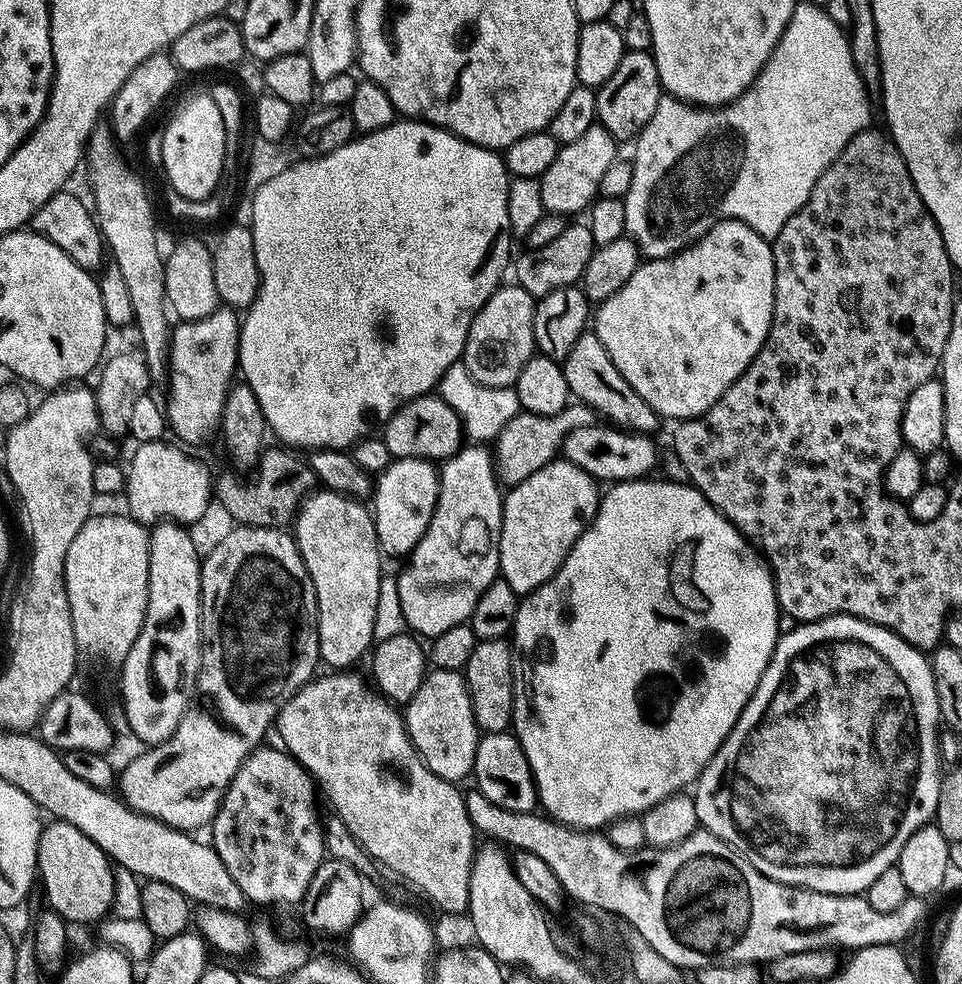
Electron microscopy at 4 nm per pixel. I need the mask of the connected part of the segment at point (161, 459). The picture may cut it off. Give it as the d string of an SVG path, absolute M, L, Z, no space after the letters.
M154 441L139 444L132 456L130 468L126 470L124 498L128 500L128 514L135 521L152 526L159 522L175 522L185 526L195 523L210 504L214 496L214 476L198 460L188 456L185 449L169 441Z

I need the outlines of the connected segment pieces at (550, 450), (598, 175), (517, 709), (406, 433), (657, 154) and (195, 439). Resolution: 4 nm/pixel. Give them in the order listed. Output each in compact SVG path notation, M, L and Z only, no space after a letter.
M579 402L569 403L568 407L553 416L539 416L521 410L514 418L510 418L510 422L506 422L506 426L497 434L494 441L496 474L501 485L520 484L526 478L530 478L530 474L542 470L542 466L551 464L563 449L564 439L566 434L570 434L570 430L578 430L580 426L590 426L597 423L597 420L597 413L587 404Z
M598 122L590 126L575 142L560 145L554 162L539 177L542 194L542 206L545 213L565 218L571 212L583 213L591 208L592 201L600 196L600 183L606 174L610 162L618 159L618 141L610 135Z
M641 478L638 480L622 480L611 485L607 493L603 493L599 508L596 509L596 517L592 523L584 529L584 533L576 539L574 546L568 552L568 557L562 562L562 566L540 588L527 593L517 603L516 621L510 633L514 641L514 652L518 657L518 679L515 681L516 694L512 697L512 723L516 740L522 746L526 754L526 762L532 771L532 777L536 783L536 795L541 809L551 819L560 824L567 824L570 828L583 828L585 830L604 830L615 820L621 820L623 816L640 816L650 811L658 802L662 802L667 796L675 792L685 791L689 786L695 785L700 779L700 771L714 758L714 754L722 746L722 742L730 734L730 730L738 722L746 702L754 694L766 666L770 662L772 652L776 649L776 642L780 636L778 632L778 616L781 612L776 603L776 587L772 581L772 569L768 567L763 555L749 542L739 530L725 516L723 516L691 483L679 484L676 480L652 480L656 478Z
M438 394L419 396L406 402L382 425L382 437L395 459L417 456L433 462L447 460L449 456L460 451L466 440L458 414L454 414L454 410L450 410L448 403Z
M797 3L790 22L782 38L774 46L766 66L762 66L762 70L756 75L756 81L736 100L719 106L693 106L677 100L674 96L665 95L658 102L654 110L654 118L646 122L646 126L634 140L636 153L631 153L630 156L634 179L630 181L630 190L623 198L626 206L625 233L631 236L632 241L640 247L641 257L649 260L661 260L667 256L673 256L676 252L681 252L682 249L705 236L721 220L741 220L744 224L749 224L765 240L769 242L775 240L784 223L810 198L810 190L814 190L814 182L822 178L830 162L838 158L838 154L856 134L865 131L871 125L868 123L872 120L872 104L868 99L870 99L870 93L865 88L854 66L854 58L850 54L847 31L838 22L834 22L834 18L830 18L828 11L821 5L819 8L816 4Z
M220 306L206 318L185 320L177 325L171 329L168 341L168 370L172 385L168 388L168 404L166 400L166 424L181 445L204 444L212 435L217 435L228 390L234 383L232 375L238 372L241 321L233 309Z

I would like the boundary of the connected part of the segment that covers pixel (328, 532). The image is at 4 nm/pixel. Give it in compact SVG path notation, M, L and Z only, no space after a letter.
M320 490L305 499L294 521L294 539L316 591L320 659L332 670L348 670L356 666L352 664L358 663L363 656L365 659L374 644L374 610L378 610L382 553L376 543L376 523L372 520L371 511L360 504L363 503L359 499L340 492Z

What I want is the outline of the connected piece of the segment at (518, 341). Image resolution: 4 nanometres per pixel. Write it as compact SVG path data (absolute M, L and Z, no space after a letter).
M515 282L505 283L493 292L492 297L478 310L468 331L462 363L479 384L491 388L507 388L515 385L522 366L534 354L534 298Z

